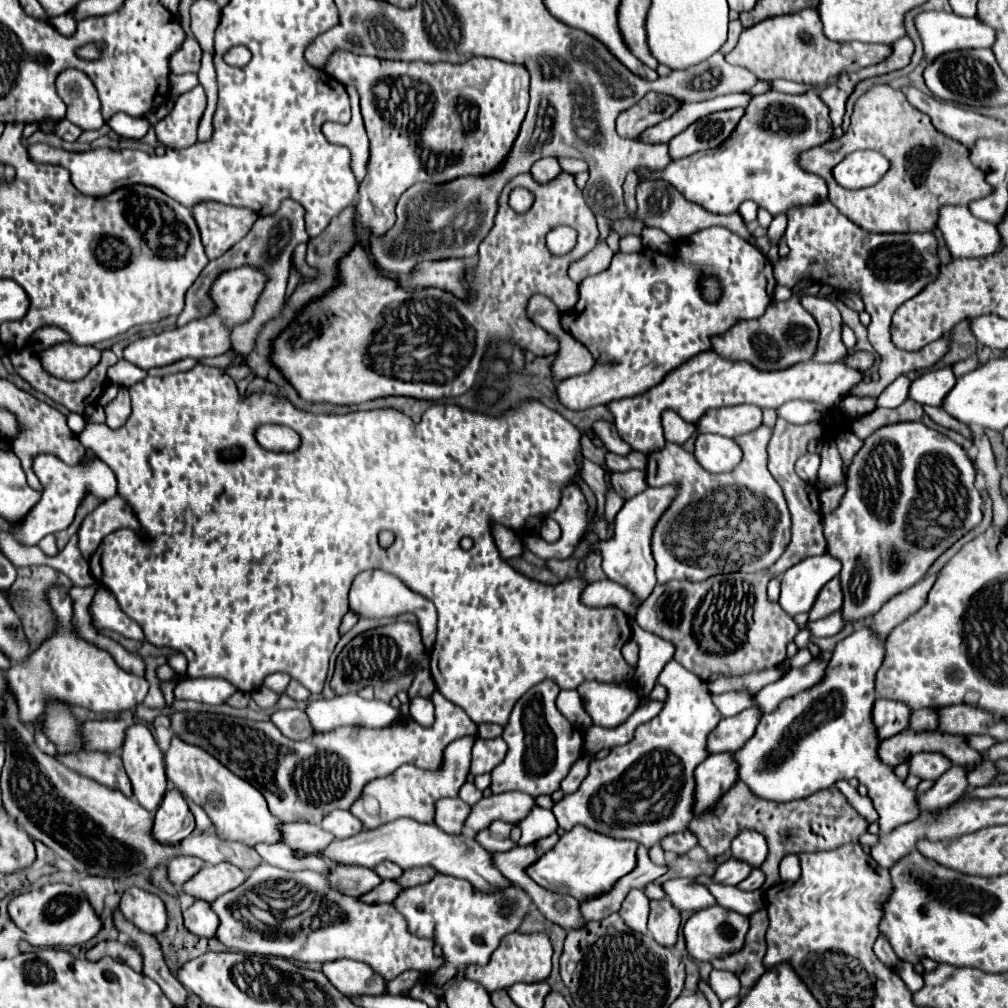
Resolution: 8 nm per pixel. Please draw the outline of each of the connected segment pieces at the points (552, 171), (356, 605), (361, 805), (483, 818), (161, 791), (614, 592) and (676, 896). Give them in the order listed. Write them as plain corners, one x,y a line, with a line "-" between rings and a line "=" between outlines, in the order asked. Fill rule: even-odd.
541,158
531,168
531,176
533,176
533,180
537,180
537,184
547,184
549,180
557,178
561,172
563,172
563,168
559,166
559,162
555,158
=
365,570
361,572
351,586
349,592
349,608
365,618
381,618
381,616
397,616
401,612
413,612
417,616
423,644
433,646
435,644
435,626
437,626
437,610
435,606
423,598
421,594
409,590
399,578
385,570
=
459,738
453,744
447,746
445,750
445,758
443,758
443,766
435,772
429,770
421,770
417,766
401,766
397,768
393,774
385,776
385,778
377,778
371,780
361,796
353,802
351,806
351,814
357,816
365,828
377,828
381,824
393,822
397,818
413,818
413,820
421,820
421,822
433,822
433,812
435,812
435,802
439,798
455,798
459,788
467,782
469,776
469,762
471,762
471,748
473,748
473,740
471,738
=
523,792
493,794
489,798
481,798
477,804
471,806
471,814
465,820
465,826
477,834
481,832
481,828
487,828
489,822
495,820
517,824
529,814
533,806
535,800
=
137,722
137,724
131,724
125,732
125,740
123,740
123,766
125,766
125,772
133,784
133,798
147,810
155,812
165,796
165,786
167,786
167,778
165,778
165,760
163,760
163,752
159,750
151,730
143,724
143,722
=
599,580
589,584
583,592
583,602
593,608
615,606
615,608
621,608
631,618
637,614
637,608
641,606
641,602
637,602
627,588
623,588
613,580
=
671,878
671,880
663,882
661,888
665,892
665,898
677,910
697,912
697,910
717,904
715,898
711,896
711,892
703,884
695,882
693,878

